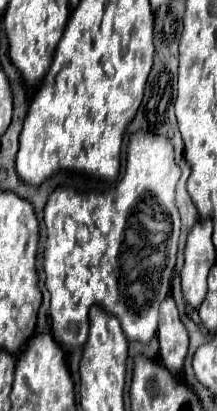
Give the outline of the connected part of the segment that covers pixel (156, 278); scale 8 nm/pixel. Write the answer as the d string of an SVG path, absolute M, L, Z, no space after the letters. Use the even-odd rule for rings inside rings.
M139 130L137 134L131 136L129 150L127 150L127 168L125 174L119 178L115 184L113 192L91 192L91 194L81 194L75 192L73 188L57 188L45 206L45 228L47 228L47 240L43 248L43 270L45 270L45 286L51 294L51 336L55 338L57 344L63 348L79 348L87 340L87 312L93 304L99 304L107 314L115 314L121 320L123 332L131 342L143 342L147 344L155 332L157 332L157 314L159 314L159 304L171 294L171 278L173 278L173 268L177 260L177 242L179 242L179 214L175 208L175 184L181 176L181 168L173 160L173 146L165 136L153 136L149 132Z

